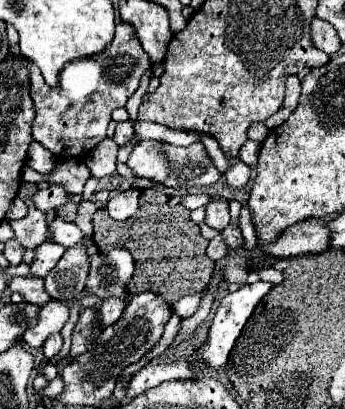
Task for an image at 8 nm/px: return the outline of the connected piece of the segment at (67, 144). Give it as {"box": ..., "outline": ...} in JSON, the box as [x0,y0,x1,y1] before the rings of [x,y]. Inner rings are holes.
{"box":[22,21,150,157],"outline":[[[126,21],[116,25],[116,37],[106,45],[102,53],[92,57],[98,63],[98,85],[84,83],[84,99],[66,95],[60,87],[48,87],[42,73],[32,59],[22,57],[30,71],[30,97],[34,101],[36,117],[32,121],[32,137],[42,143],[54,155],[84,157],[88,155],[104,137],[110,123],[110,113],[116,107],[124,107],[128,97],[138,89],[140,77],[150,67],[150,59],[142,49],[134,27]]]}

